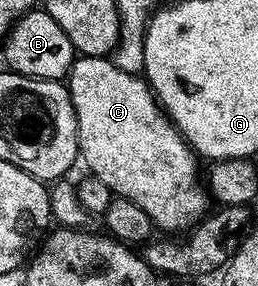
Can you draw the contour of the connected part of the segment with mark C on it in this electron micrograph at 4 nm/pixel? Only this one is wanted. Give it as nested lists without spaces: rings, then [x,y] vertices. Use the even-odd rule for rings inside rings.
[[[78,56],[70,67],[68,89],[75,108],[80,160],[90,167],[89,175],[104,182],[114,196],[136,202],[152,218],[155,229],[166,231],[163,233],[185,233],[207,215],[208,194],[200,181],[199,157],[171,124],[141,75],[120,70],[113,59],[105,56]]]

